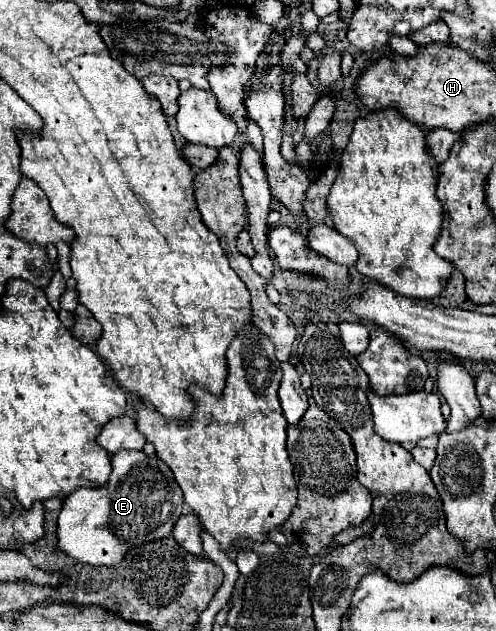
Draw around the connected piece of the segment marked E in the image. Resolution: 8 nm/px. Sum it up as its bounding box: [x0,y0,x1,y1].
[57,449,183,567]

